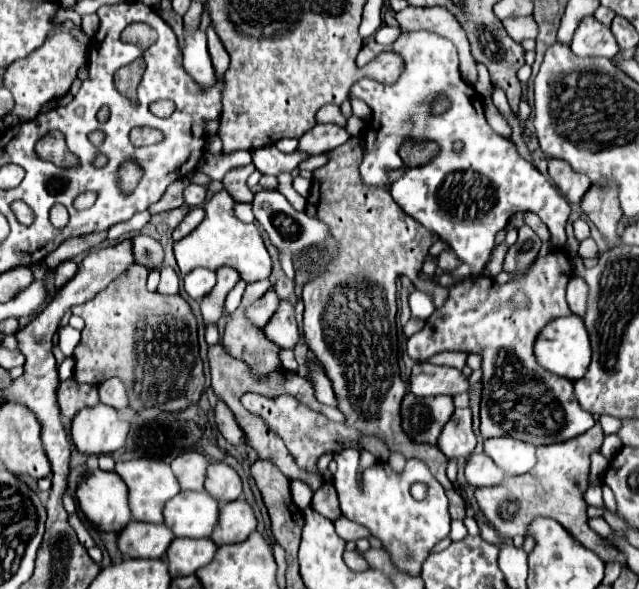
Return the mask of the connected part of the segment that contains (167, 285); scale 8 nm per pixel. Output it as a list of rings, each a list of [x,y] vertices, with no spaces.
[[[167,266],[161,268],[161,282],[159,282],[157,292],[159,294],[177,294],[179,292],[179,278],[173,268],[167,268]]]

